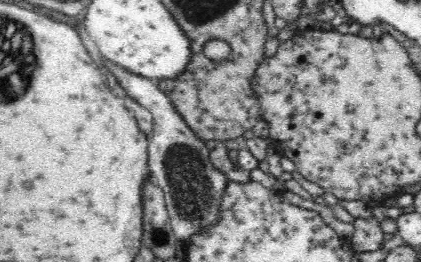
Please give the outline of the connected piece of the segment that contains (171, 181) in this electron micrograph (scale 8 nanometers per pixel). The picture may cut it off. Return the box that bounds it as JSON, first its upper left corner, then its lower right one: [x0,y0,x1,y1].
[101,60,229,241]

